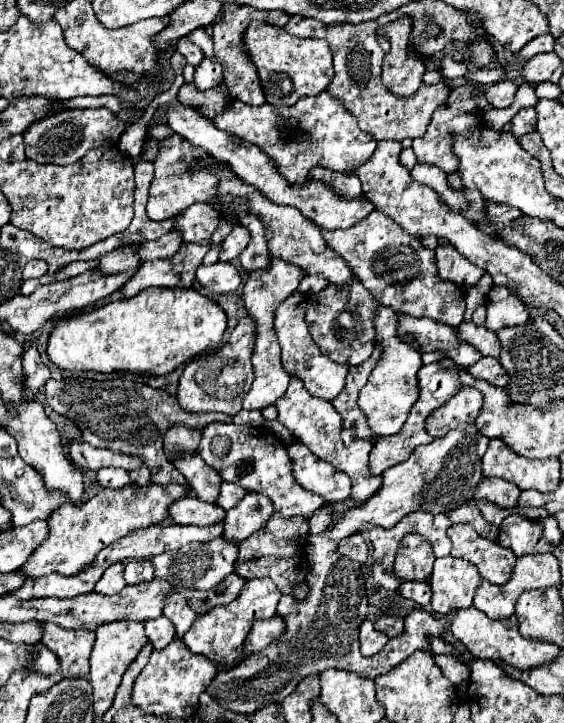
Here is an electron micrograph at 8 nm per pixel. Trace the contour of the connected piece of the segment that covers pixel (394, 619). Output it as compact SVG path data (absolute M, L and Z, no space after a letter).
M395 614L393 616L383 616L375 622L375 626L377 626L377 630L385 632L389 638L395 638L403 632L403 618L395 616Z

